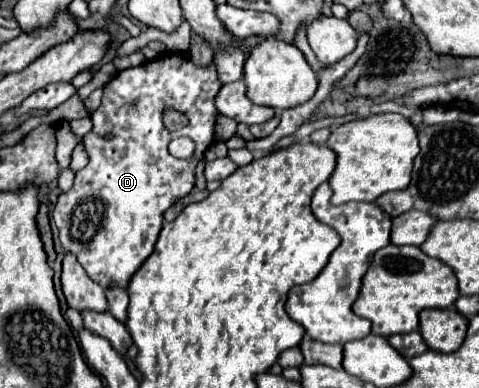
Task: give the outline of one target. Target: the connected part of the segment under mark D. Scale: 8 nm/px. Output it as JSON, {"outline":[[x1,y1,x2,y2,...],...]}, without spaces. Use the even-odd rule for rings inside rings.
{"outline":[[164,51,162,55,156,57,156,61,148,59,140,67,130,67,116,73,102,87,104,91,102,103,90,117,94,123,94,129,80,139,80,143,84,145,84,151,88,153,88,165,76,173,72,189,58,197,58,203,54,209,54,221,60,231,62,247,74,253,80,265,86,269,86,273,102,287,108,287,112,283,120,287,128,285,128,279,138,271,138,267,154,251,158,233,164,223,164,211,176,199,192,191,194,181,196,181,194,169,198,161,202,159,204,151,214,143,214,127,216,127,216,115,218,115,214,97,220,91,220,87,222,83,218,81,216,63,212,61,206,67,196,65,184,51],[164,109,176,109,184,113,190,119,190,123,176,133,170,133,162,125],[104,133,114,133,114,137,106,141,102,137],[176,137,190,137,196,143,196,153,190,159,176,159,168,153,168,143]]}

